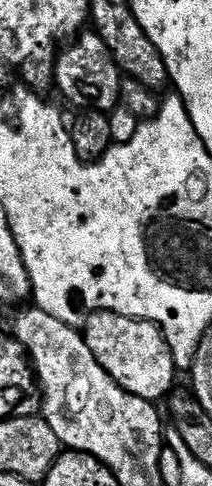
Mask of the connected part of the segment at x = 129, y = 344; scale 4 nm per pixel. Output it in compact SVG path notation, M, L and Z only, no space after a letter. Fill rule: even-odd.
M93 311L86 318L86 325L82 327L85 343L96 361L121 388L153 403L162 397L164 399L173 390L178 370L161 328L152 322L111 311Z

